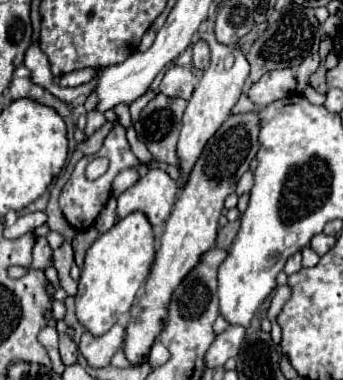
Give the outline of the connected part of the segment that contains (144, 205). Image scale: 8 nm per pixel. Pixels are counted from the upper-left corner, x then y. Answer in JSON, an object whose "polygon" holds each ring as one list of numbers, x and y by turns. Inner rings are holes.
{"polygon":[[150,169,136,185,118,197,116,215,118,219,124,219,134,211,142,211,152,225,160,225,168,219,176,193,178,185,168,177,168,173,162,169]]}

